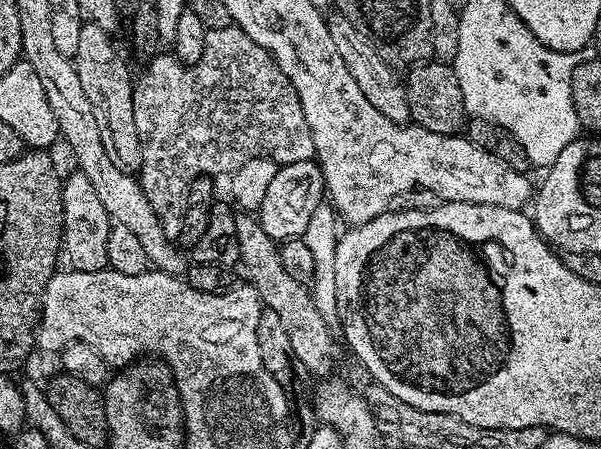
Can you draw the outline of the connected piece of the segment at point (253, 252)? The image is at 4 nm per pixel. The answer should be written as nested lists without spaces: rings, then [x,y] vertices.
[[[249,212],[235,213],[235,232],[239,236],[240,265],[249,273],[248,281],[257,289],[264,309],[279,315],[283,328],[287,328],[287,337],[291,340],[291,352],[298,363],[310,375],[321,374],[329,366],[329,353],[332,352],[333,334],[329,331],[330,323],[315,308],[310,287],[306,283],[294,280],[283,269],[283,260],[279,260],[278,243],[267,232],[263,232],[260,217]]]

